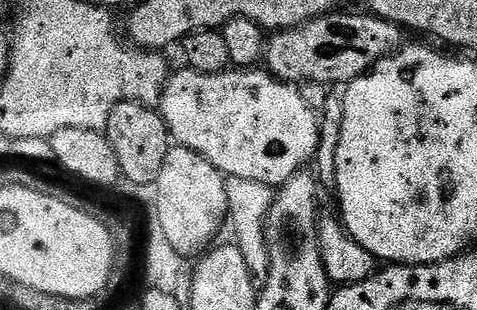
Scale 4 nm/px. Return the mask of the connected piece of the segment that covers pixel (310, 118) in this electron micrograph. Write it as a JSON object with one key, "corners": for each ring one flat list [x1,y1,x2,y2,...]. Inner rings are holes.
{"corners":[[188,67,174,72,165,82,159,112,167,123,170,138,180,148,205,157,226,177,251,179,255,183,280,187,305,165,314,160,319,147,321,122,313,106,305,102,305,94,296,84,278,81,272,73,257,67,233,67,224,73,200,73]]}

